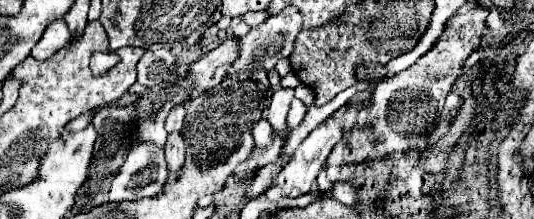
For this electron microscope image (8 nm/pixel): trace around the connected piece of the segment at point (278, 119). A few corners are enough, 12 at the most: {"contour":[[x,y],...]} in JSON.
{"contour":[[277,84],[267,120],[275,134],[285,132],[285,118],[295,88]]}

